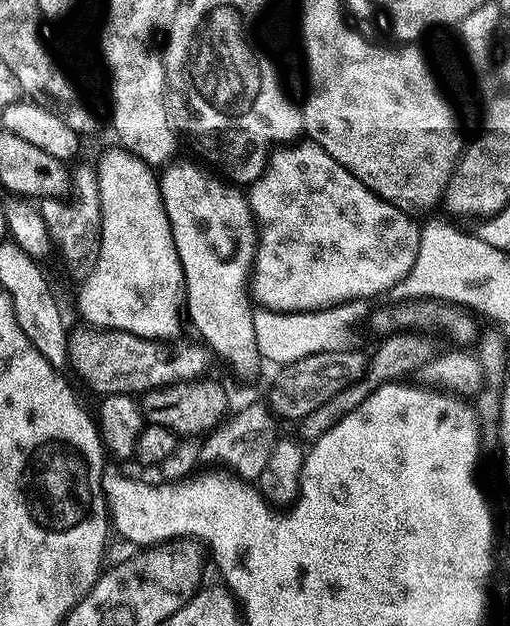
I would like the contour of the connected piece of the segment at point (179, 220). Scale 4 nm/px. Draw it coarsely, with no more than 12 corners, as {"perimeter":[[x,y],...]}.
{"perimeter":[[177,160],[159,191],[185,314],[239,375],[263,362],[246,193]]}

